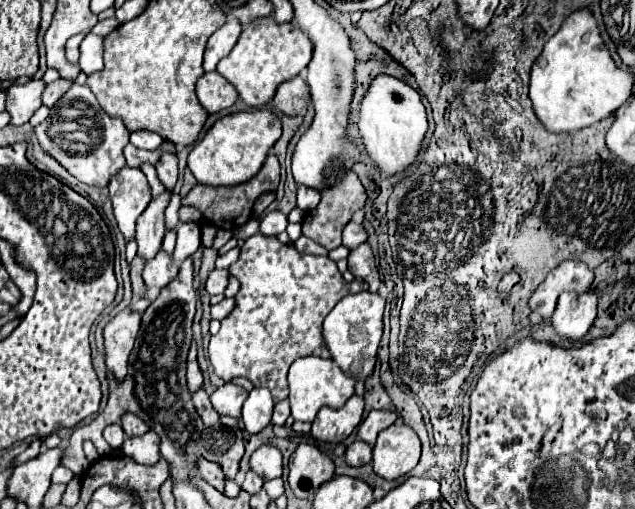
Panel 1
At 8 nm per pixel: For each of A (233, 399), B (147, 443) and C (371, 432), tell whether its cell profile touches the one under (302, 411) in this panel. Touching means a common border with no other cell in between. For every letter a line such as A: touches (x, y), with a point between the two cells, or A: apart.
A: apart
B: apart
C: apart

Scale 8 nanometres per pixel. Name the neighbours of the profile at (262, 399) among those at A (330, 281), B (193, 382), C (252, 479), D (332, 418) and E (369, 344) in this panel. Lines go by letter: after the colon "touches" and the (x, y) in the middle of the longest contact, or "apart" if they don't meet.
A: touches (268, 389)
B: apart
C: apart
D: apart
E: apart

